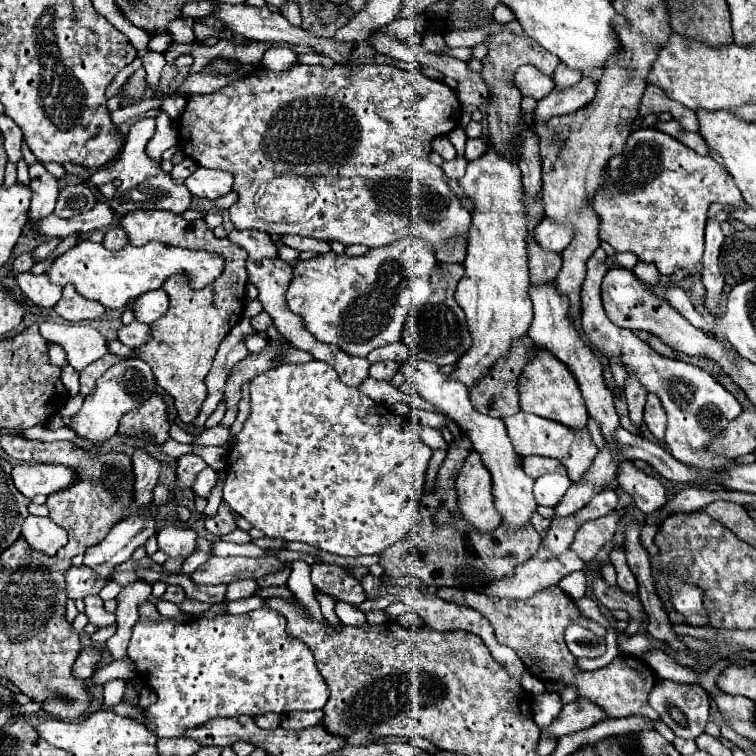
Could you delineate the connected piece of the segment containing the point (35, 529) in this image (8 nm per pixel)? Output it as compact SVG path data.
M29 515L23 523L21 535L31 549L51 557L67 543L67 533L59 525L55 525L49 517Z

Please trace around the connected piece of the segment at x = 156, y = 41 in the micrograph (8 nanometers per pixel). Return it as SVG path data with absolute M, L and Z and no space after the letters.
M157 33L155 37L151 37L151 41L149 41L149 51L159 51L159 53L163 53L163 51L167 51L167 47L171 45L171 35L169 33Z

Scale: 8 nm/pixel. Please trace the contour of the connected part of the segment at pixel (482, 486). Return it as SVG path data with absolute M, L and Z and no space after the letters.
M477 451L467 455L455 481L455 489L459 495L461 515L479 533L493 533L501 525L499 513L493 507L491 475L481 457L477 457Z

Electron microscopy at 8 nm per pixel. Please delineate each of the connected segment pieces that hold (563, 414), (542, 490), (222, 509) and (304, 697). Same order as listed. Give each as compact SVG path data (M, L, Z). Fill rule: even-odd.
M539 349L539 359L535 363L527 365L527 371L523 371L523 383L519 383L521 391L521 409L527 413L535 413L539 417L559 421L561 425L569 429L585 429L589 411L585 405L585 399L581 395L579 383L575 375L569 371L567 365L563 365L553 355L547 355L547 351Z
M547 473L535 481L535 499L539 505L555 507L565 491L571 487L571 479L561 473Z
M221 501L217 515L205 517L205 527L207 527L209 533L213 533L213 535L217 535L217 537L227 535L227 533L231 533L231 531L237 529L235 513L233 513L233 509L229 507L227 501Z
M261 607L243 615L193 619L181 625L167 621L137 621L129 641L129 659L135 661L145 685L157 693L157 701L147 709L147 727L151 727L157 737L181 737L185 729L203 725L213 717L257 717L265 713L281 715L301 709L323 709L329 699L329 687L315 667L309 647L301 643L301 639L293 639L285 631L285 625L287 619L269 607Z

